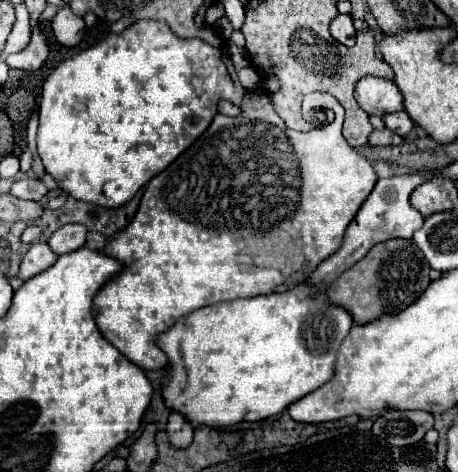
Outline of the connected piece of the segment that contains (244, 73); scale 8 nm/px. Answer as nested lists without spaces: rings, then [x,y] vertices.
[[[241,67],[237,71],[237,77],[241,81],[241,85],[247,89],[247,91],[255,91],[261,83],[259,83],[259,73],[253,69],[253,67]]]

